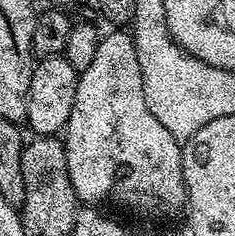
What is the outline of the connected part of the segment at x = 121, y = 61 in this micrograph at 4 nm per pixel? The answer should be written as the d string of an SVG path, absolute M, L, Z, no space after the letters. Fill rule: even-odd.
M113 30L113 33L102 35L99 42L99 50L95 50L95 62L87 66L77 77L77 89L75 90L75 106L71 106L71 118L65 124L63 133L63 143L67 154L67 174L71 174L71 186L75 186L75 194L78 201L89 206L101 206L104 200L110 200L113 204L130 204L133 208L138 208L143 212L148 207L154 208L157 212L177 212L186 207L187 197L185 195L185 183L183 182L183 170L181 169L182 145L176 136L147 110L147 98L143 94L143 74L139 70L139 54L135 50L135 42L132 35L125 30Z

